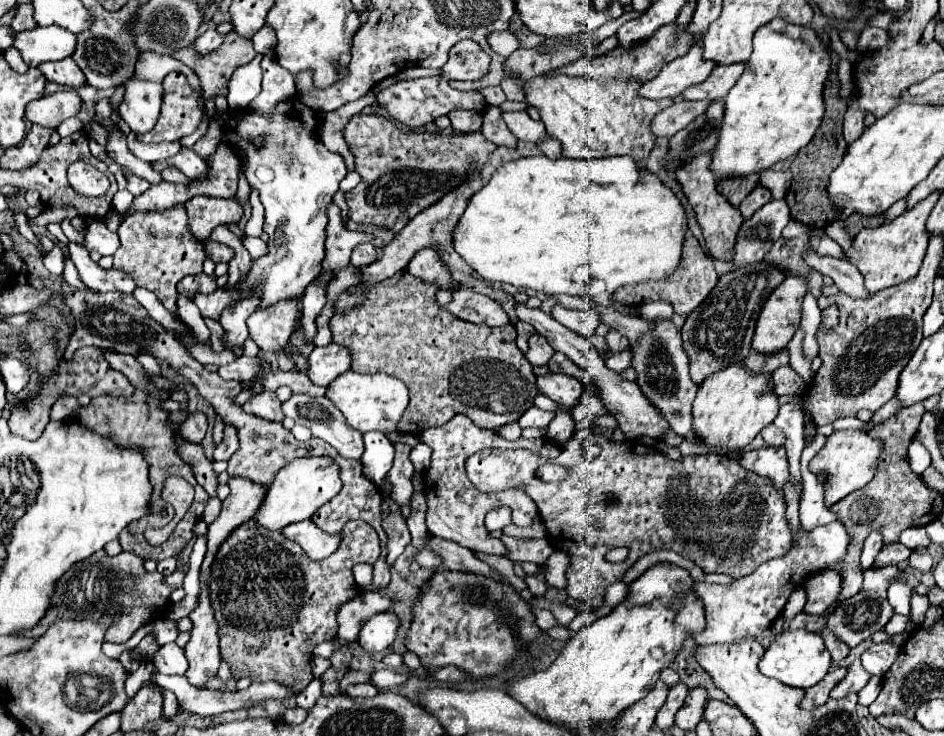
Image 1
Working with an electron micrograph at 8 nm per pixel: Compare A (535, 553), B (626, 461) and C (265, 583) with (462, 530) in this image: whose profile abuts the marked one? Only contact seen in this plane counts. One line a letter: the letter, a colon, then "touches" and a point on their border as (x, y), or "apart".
A: touches (505, 546)
B: touches (499, 448)
C: apart

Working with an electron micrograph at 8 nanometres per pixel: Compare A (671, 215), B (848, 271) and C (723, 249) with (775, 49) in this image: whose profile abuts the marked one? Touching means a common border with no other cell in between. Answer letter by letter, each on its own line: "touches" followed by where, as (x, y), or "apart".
A: apart
B: apart
C: touches (711, 167)

